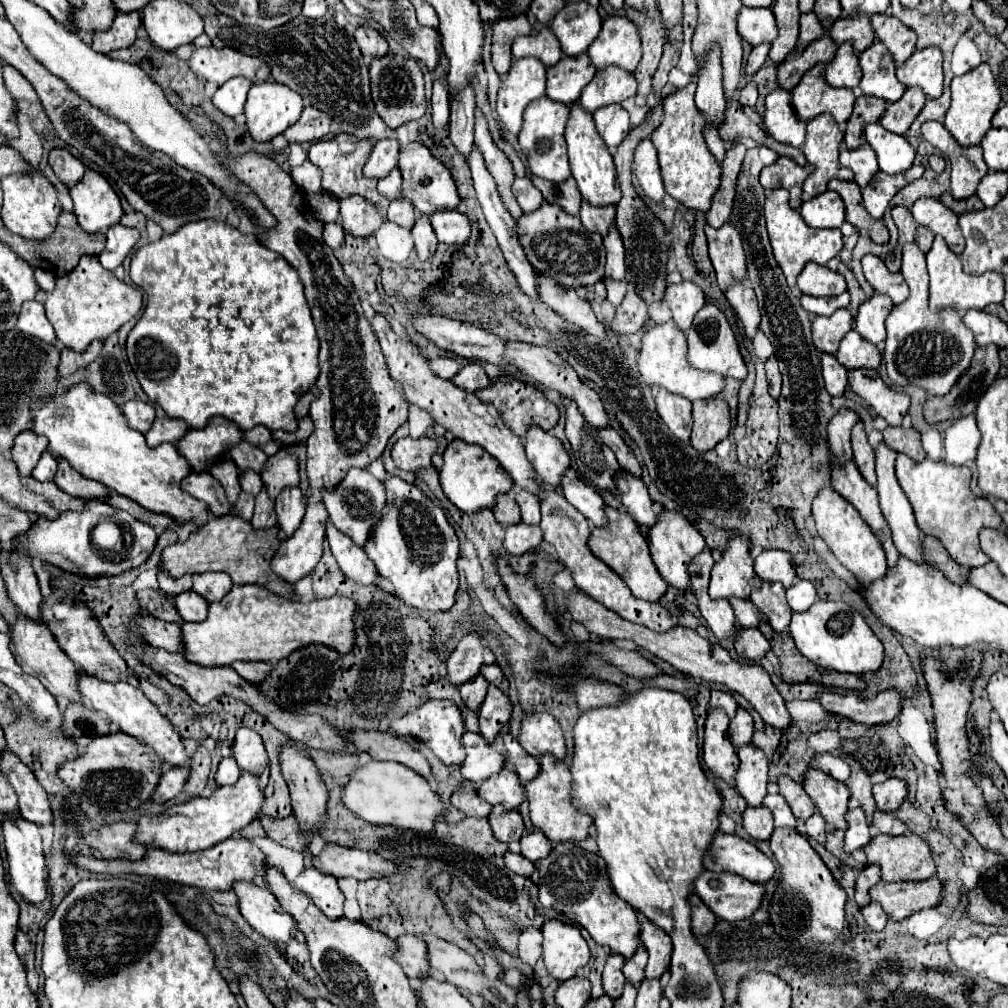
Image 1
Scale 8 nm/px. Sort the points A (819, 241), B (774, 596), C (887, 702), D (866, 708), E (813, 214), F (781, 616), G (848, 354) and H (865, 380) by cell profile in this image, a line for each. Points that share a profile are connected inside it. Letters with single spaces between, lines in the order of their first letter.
A
B F
C D
E
G
H

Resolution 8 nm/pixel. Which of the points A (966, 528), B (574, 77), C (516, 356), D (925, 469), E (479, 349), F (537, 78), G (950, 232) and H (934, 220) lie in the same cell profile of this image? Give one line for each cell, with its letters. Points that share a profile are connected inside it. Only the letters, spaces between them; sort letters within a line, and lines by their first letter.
A D
B
C E
F
G H

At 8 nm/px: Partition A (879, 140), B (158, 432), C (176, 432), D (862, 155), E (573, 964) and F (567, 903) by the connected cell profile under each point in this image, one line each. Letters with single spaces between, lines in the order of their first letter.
A
B C
D
E
F

